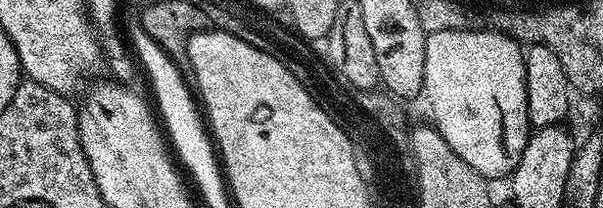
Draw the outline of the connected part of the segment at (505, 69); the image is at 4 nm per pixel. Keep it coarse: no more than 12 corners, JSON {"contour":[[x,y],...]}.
{"contour":[[492,29],[426,35],[422,96],[466,166],[511,177],[524,54]]}

